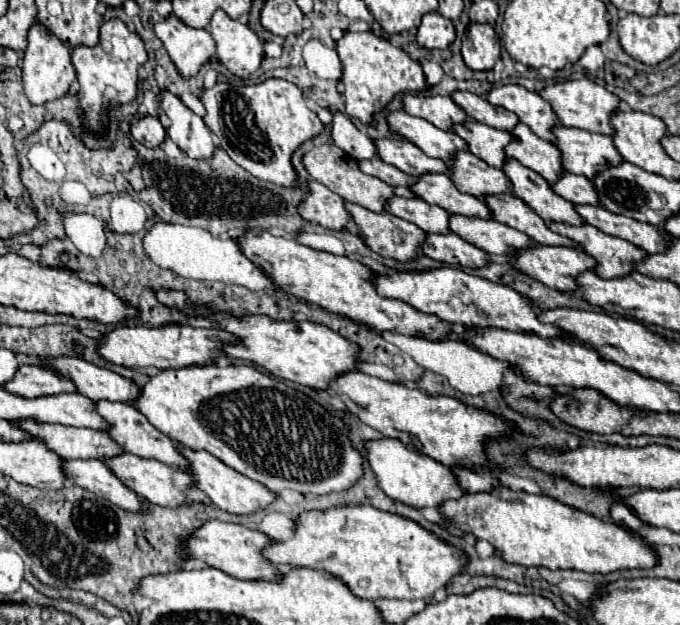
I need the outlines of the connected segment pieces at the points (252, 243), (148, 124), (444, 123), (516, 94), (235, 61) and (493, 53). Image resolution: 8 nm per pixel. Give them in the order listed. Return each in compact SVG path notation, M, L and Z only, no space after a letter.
M246 232L246 236L238 238L238 242L246 258L258 264L278 284L278 288L294 294L304 302L314 302L328 312L340 314L360 324L368 324L382 332L398 332L404 336L424 338L434 342L448 340L454 332L452 324L440 320L438 316L422 314L420 310L412 308L402 300L388 300L378 296L374 284L378 274L358 260L320 252L296 242L294 238L272 236L270 232L264 232L264 236L252 236L250 232Z
M144 116L142 120L132 124L132 136L140 144L144 144L146 148L160 148L160 144L166 138L166 130L164 130L164 126L160 124L158 118Z
M404 94L402 100L404 100L404 110L410 116L424 118L440 130L452 130L456 124L468 122L468 114L452 98Z
M506 84L492 88L486 98L490 100L490 104L498 104L514 112L520 122L530 126L530 130L542 140L556 142L552 130L558 126L558 118L552 106L538 92L530 92L518 84Z
M214 12L210 34L216 40L218 60L238 78L246 78L260 68L264 48L260 38L238 20L230 20L226 12Z
M472 24L464 34L462 58L470 70L492 70L500 50L500 38L490 24Z

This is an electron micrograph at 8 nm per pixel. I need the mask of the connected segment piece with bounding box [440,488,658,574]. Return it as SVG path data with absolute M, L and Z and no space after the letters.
M494 488L492 494L464 494L460 500L448 500L440 506L440 512L464 534L472 534L476 540L488 540L512 564L598 574L634 568L646 570L658 564L654 548L622 524L606 522L542 494Z

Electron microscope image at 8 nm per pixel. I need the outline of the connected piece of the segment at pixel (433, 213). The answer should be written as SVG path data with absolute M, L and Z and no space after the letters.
M394 196L386 204L386 212L420 226L428 234L448 234L450 232L450 226L448 226L450 212L440 206L432 206L420 198L408 200L408 198Z

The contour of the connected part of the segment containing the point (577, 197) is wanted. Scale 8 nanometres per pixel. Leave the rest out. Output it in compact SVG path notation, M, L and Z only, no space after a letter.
M564 172L564 176L552 184L554 192L558 192L562 198L574 202L574 204L590 204L590 206L598 206L600 198L596 192L594 182L590 182L584 176L576 176L570 172Z

